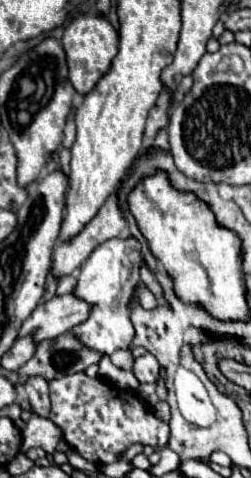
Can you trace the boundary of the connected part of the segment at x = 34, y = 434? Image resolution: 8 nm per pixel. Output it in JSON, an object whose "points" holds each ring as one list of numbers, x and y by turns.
{"points":[[32,413,32,417,26,423,26,429,22,431,22,453,26,453,32,447,42,447,46,453,56,453,56,445,62,439,62,431,44,417,38,417]]}

